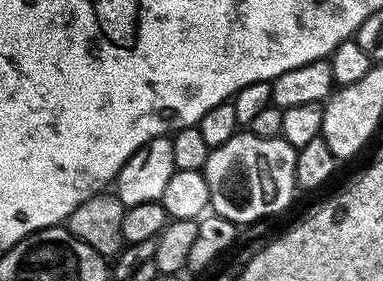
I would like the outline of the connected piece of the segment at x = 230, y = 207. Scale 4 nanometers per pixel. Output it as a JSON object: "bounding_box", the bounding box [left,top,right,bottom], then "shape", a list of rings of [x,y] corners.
{"bounding_box":[203,133,299,225],"shape":[[[238,133],[231,141],[210,150],[203,172],[209,190],[212,214],[227,217],[227,221],[244,225],[269,219],[289,207],[299,188],[295,177],[297,148],[280,137],[255,137]]]}

